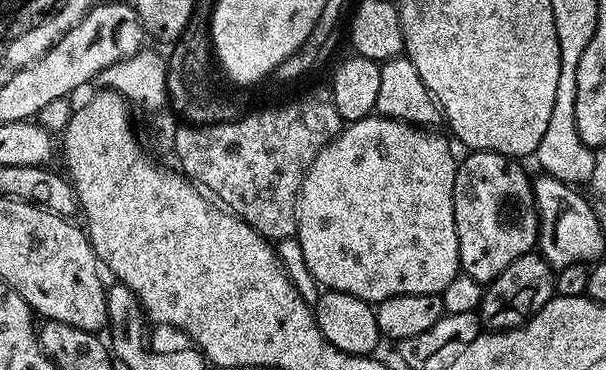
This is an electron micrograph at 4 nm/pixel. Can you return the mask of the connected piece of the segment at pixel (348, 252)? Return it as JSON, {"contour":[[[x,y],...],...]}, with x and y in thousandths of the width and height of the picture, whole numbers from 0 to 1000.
{"contour":[[[611,311],[591,327],[574,330],[564,346],[563,362],[541,381],[533,408],[526,408],[526,419],[503,468],[497,511],[490,522],[487,654],[490,651],[492,668],[497,670],[505,732],[526,768],[536,770],[530,776],[538,784],[566,786],[573,797],[586,797],[601,814],[620,819],[645,808],[652,797],[705,797],[706,792],[726,797],[738,776],[738,765],[744,765],[744,754],[751,754],[751,743],[761,735],[757,635],[751,624],[751,538],[748,535],[756,427],[748,424],[748,403],[741,395],[743,373],[734,370],[726,370],[721,354],[708,343],[690,343],[644,316]]]}

